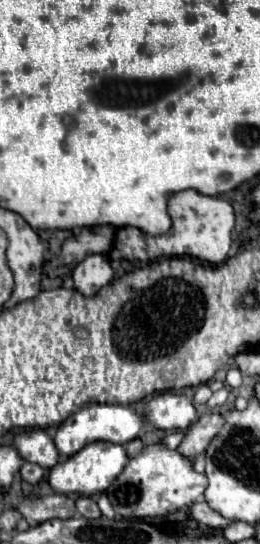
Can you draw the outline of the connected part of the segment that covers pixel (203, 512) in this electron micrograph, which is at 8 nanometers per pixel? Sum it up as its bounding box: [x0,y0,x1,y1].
[185,502,229,528]

